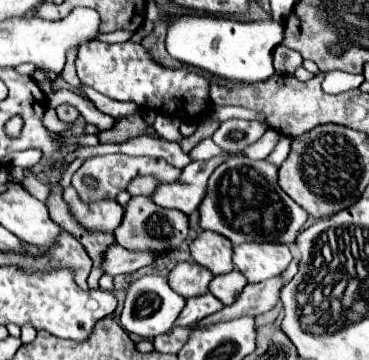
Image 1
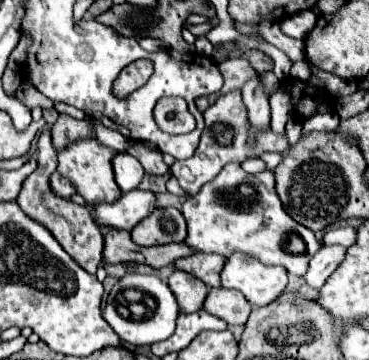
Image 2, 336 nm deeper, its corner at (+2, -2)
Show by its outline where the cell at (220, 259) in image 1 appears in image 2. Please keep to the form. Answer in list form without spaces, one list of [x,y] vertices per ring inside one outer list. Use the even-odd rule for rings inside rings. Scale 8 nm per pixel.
[[[193,252],[191,256],[179,258],[179,260],[175,262],[175,266],[177,266],[179,270],[193,274],[195,278],[203,280],[209,288],[221,286],[219,274],[221,274],[223,264],[225,264],[225,258],[223,258],[223,256],[203,254],[203,252]]]

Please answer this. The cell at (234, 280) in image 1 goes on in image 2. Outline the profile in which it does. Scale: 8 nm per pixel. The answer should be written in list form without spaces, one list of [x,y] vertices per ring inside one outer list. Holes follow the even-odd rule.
[[[211,288],[203,308],[209,314],[219,316],[227,324],[233,324],[233,326],[245,324],[249,318],[249,312],[251,312],[249,300],[245,300],[245,296],[241,296],[241,292],[229,290],[229,288]]]

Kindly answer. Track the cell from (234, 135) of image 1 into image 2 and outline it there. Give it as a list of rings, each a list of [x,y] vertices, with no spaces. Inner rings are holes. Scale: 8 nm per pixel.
[[[231,92],[231,94],[219,96],[217,102],[205,110],[205,130],[201,136],[201,142],[191,158],[175,162],[175,178],[179,180],[185,194],[193,196],[201,190],[203,184],[213,180],[225,164],[243,162],[247,158],[261,156],[261,152],[265,152],[265,150],[283,152],[287,146],[289,144],[287,144],[285,136],[277,136],[269,130],[257,138],[257,146],[251,150],[247,146],[247,110],[245,110],[245,104],[241,100],[241,92]]]

